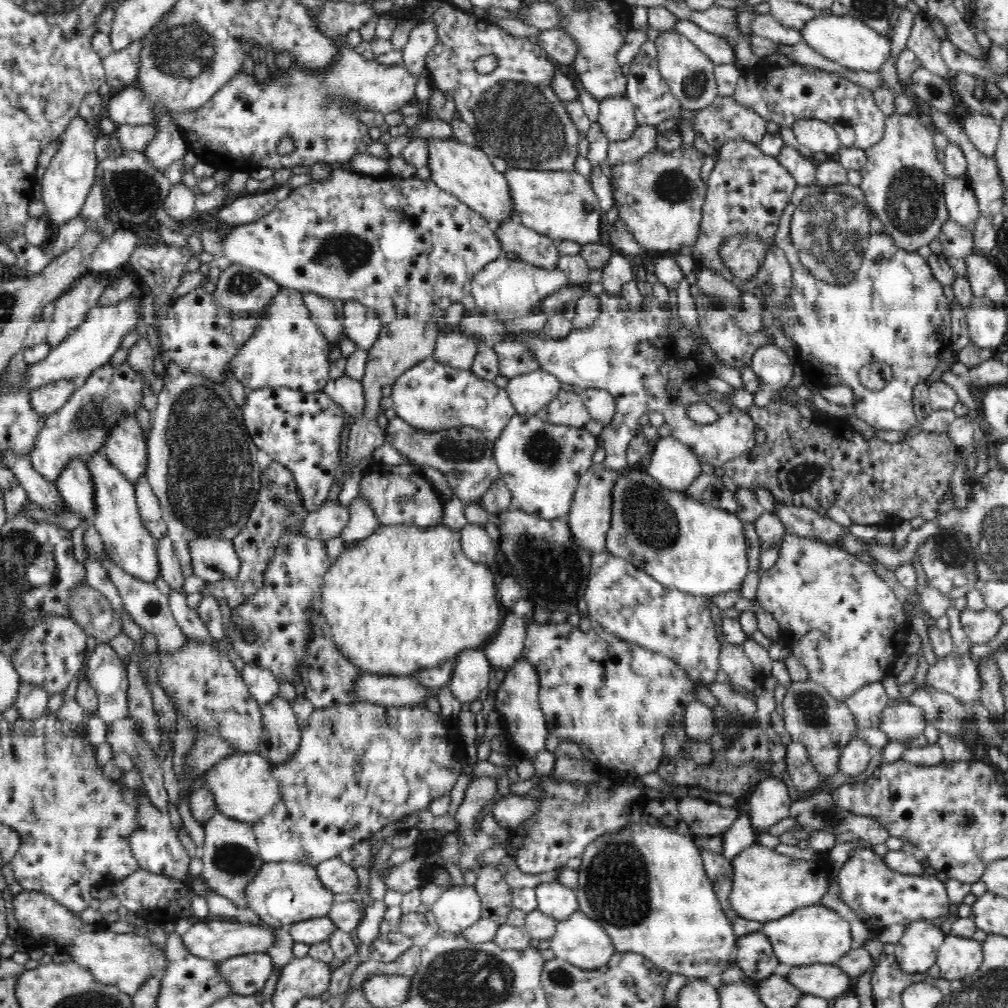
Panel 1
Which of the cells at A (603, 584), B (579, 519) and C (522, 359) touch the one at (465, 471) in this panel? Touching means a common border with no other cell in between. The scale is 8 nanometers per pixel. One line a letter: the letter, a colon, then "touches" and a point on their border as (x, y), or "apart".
A: apart
B: apart
C: apart

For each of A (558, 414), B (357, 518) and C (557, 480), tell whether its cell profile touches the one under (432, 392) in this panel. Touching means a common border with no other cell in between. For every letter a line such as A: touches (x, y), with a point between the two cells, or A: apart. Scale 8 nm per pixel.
A: apart
B: apart
C: touches (504, 427)

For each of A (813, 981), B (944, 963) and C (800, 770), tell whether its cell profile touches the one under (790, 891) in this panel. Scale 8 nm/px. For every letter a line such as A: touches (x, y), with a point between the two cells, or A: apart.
A: apart
B: apart
C: apart

